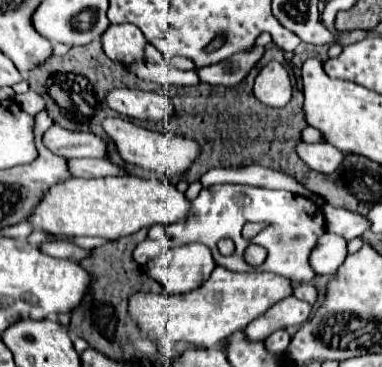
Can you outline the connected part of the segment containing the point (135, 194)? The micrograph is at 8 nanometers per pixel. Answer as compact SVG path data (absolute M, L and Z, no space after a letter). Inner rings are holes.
M105 176L105 178L69 178L53 184L33 208L27 222L49 234L63 236L99 236L117 240L129 236L143 226L157 222L171 224L189 214L189 202L167 180L137 178L137 176Z

